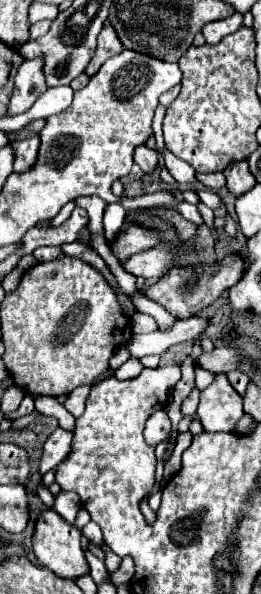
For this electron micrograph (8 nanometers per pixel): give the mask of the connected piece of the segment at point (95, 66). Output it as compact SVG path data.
M105 23L99 37L97 37L97 51L95 51L95 59L91 59L91 63L87 65L87 75L95 75L99 71L99 67L109 59L109 57L115 57L123 51L123 43L119 41L115 29Z

